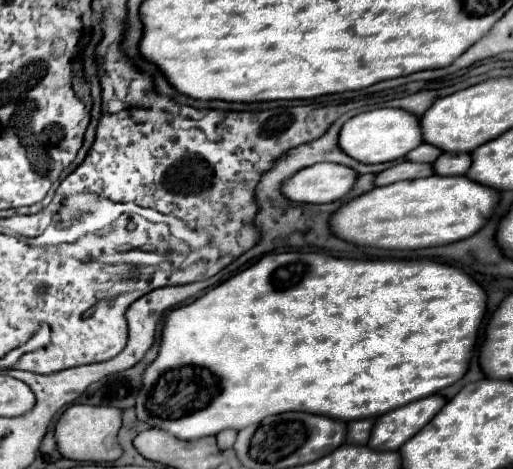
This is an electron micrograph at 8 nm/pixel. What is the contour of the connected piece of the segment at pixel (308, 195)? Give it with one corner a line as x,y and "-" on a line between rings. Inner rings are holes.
315,163
283,181
283,195
295,203
331,203
347,195
357,173
337,163

